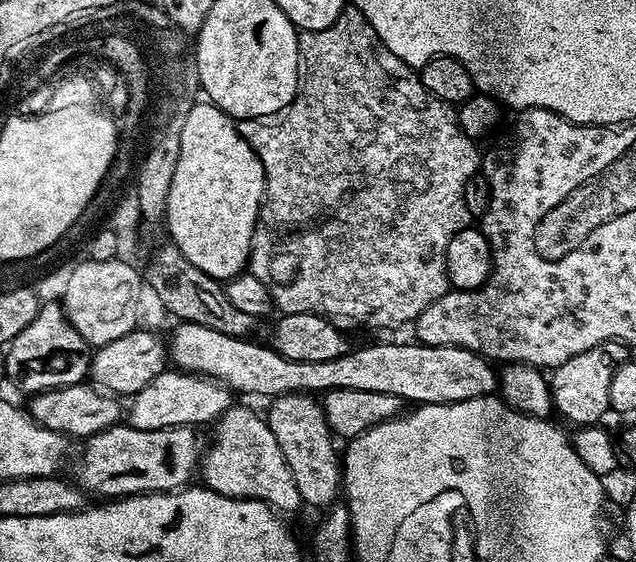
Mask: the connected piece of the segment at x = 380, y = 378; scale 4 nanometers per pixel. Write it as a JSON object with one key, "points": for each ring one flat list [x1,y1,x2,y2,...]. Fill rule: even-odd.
{"points":[[177,321,175,325,172,335,167,335,166,338,166,354,171,365,189,374,215,378,217,382,227,386,237,395,265,394,266,399,273,400,282,394,358,388,362,392,390,392,390,396,398,396,410,404,435,404,437,402,461,402,471,398,487,398,495,395,498,390,497,367,484,355,475,354,474,351,461,346,426,346,417,344,415,341,386,340,386,342,378,343,377,346,364,346,361,350,349,349,348,353,334,360,295,362,282,356,268,344,259,346,258,343,248,338,226,336,226,332,214,332,214,328,206,328,202,324,193,322]]}

